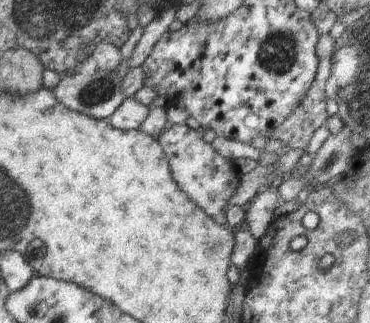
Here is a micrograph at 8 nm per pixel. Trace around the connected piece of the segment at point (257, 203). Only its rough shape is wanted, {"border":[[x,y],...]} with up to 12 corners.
{"border":[[276,187],[245,207],[250,234],[260,240],[281,204]]}

